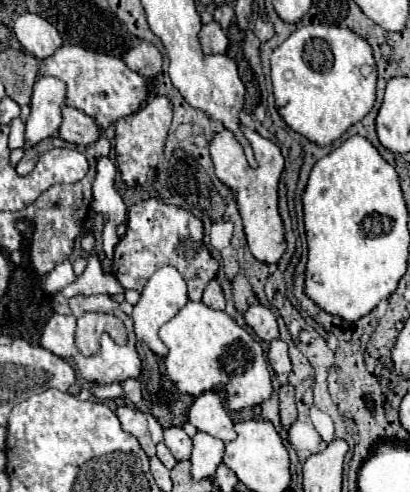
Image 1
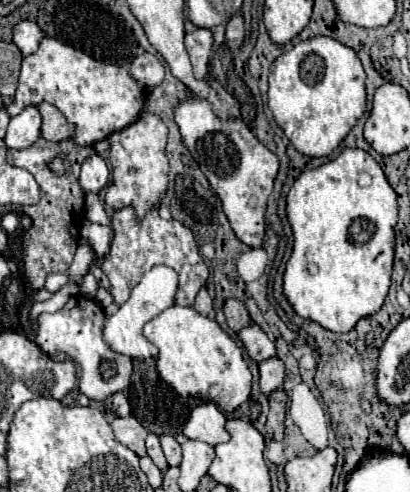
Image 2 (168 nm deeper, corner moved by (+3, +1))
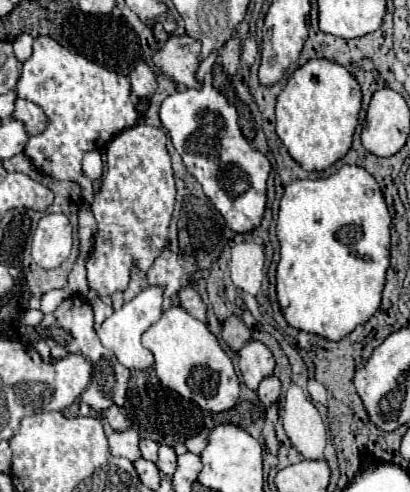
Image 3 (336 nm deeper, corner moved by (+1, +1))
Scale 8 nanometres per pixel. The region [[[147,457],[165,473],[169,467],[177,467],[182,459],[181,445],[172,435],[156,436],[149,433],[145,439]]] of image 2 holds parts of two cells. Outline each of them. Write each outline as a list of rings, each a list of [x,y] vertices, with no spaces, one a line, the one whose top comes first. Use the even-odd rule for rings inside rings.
[[[149,433],[145,439],[145,447],[147,451],[147,457],[156,464],[156,467],[161,472],[165,473],[169,466],[167,465],[166,459],[163,455],[159,436]]]
[[[172,435],[159,436],[163,455],[169,467],[177,467],[182,459],[181,445]]]

